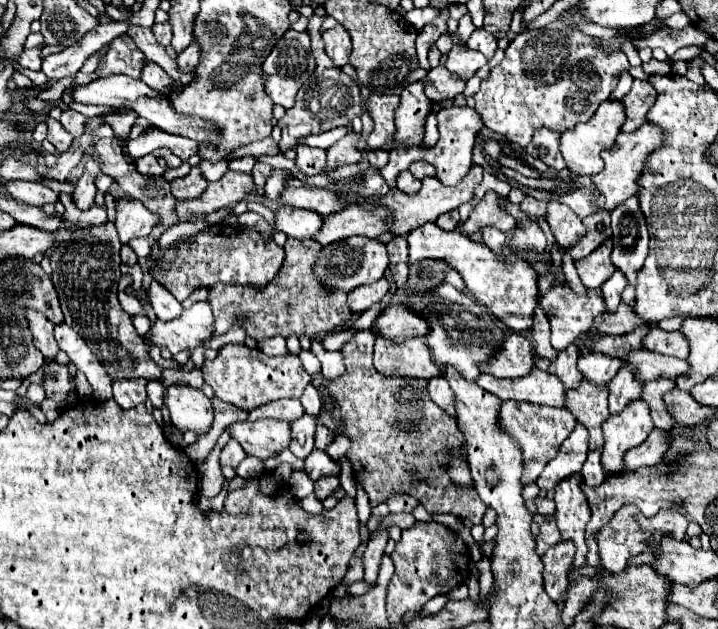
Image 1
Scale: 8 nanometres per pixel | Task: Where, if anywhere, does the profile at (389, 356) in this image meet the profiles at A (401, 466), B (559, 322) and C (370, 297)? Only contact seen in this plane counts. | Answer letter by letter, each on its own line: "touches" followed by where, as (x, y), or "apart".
A: touches (386, 375)
B: apart
C: apart

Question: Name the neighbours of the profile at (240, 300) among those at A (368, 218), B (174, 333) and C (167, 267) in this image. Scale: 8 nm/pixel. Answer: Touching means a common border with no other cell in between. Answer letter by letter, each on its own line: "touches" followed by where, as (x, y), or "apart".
A: touches (317, 242)
B: touches (212, 316)
C: touches (251, 286)

